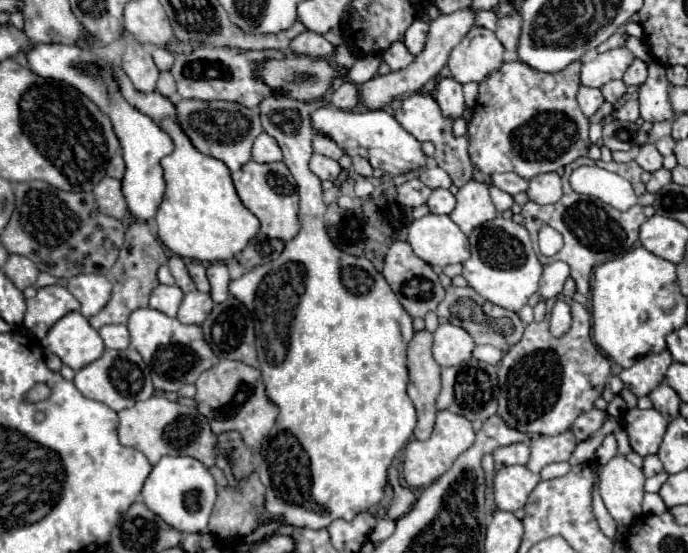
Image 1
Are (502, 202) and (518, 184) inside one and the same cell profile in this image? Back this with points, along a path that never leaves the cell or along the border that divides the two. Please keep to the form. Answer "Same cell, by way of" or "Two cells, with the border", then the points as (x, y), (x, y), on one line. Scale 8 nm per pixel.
Two cells, with the border (489, 184), (496, 186), (496, 188), (500, 188), (500, 190), (503, 190), (504, 192), (508, 192), (508, 194), (511, 194), (514, 197)

